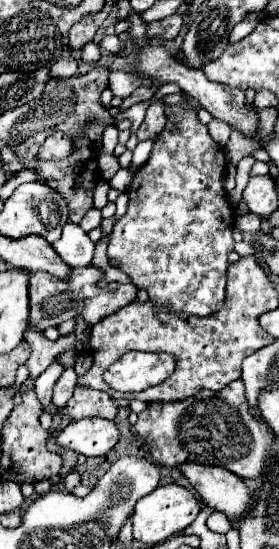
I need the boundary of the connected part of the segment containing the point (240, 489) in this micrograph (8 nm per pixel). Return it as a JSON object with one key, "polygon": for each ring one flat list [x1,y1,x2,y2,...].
{"polygon":[[184,464,180,472,190,480,206,506,238,520,248,512,250,492,242,478,230,470,208,464]]}

